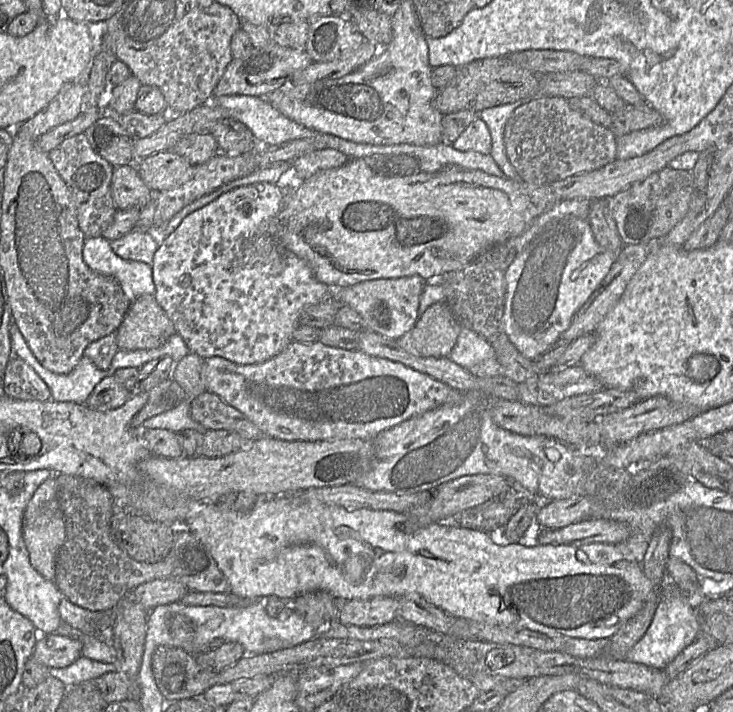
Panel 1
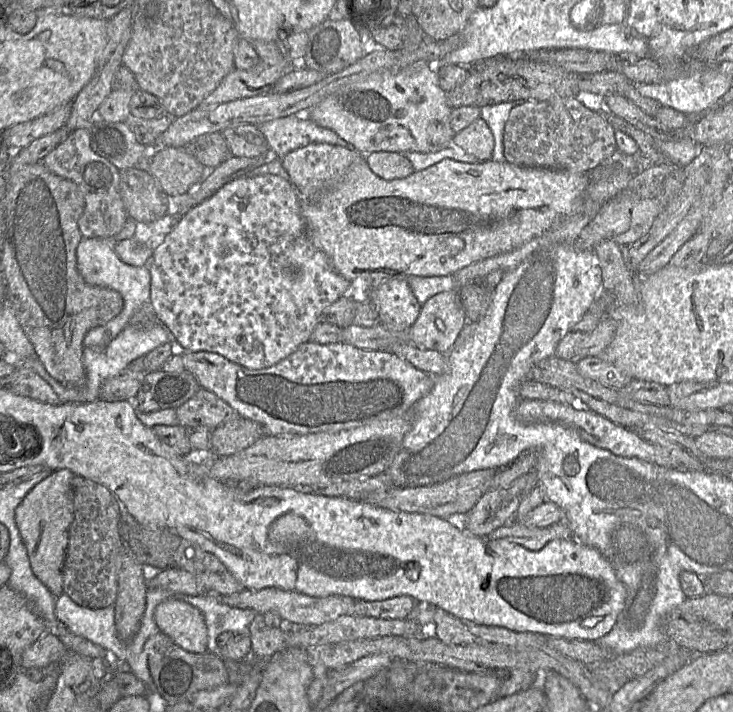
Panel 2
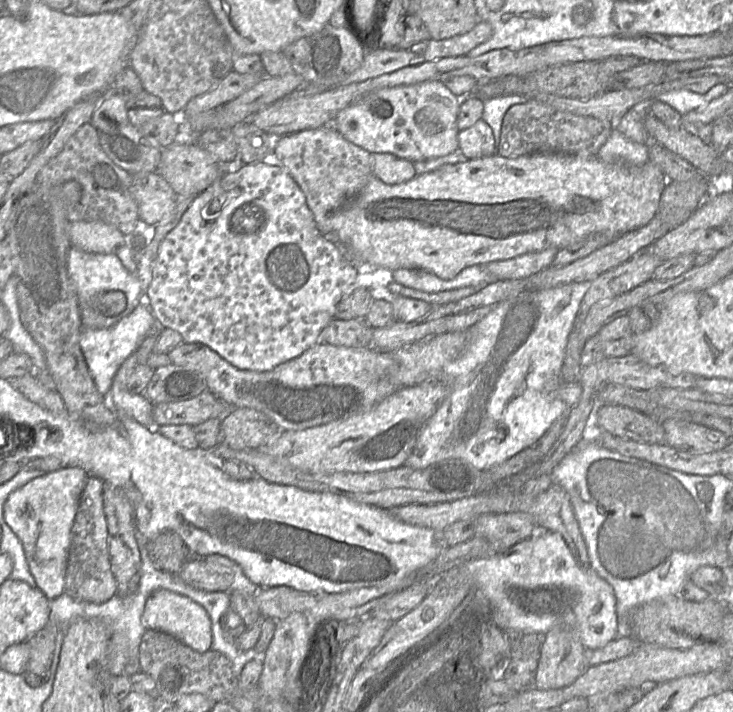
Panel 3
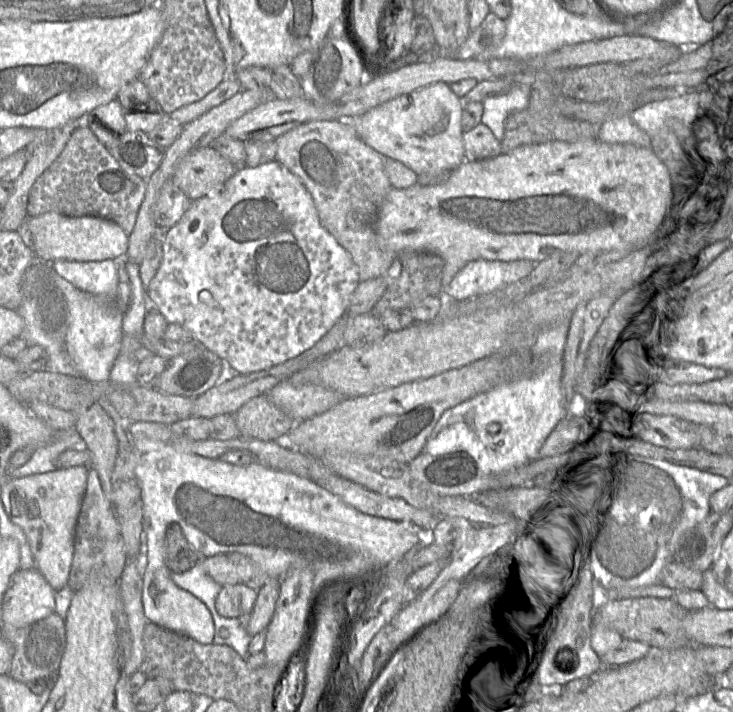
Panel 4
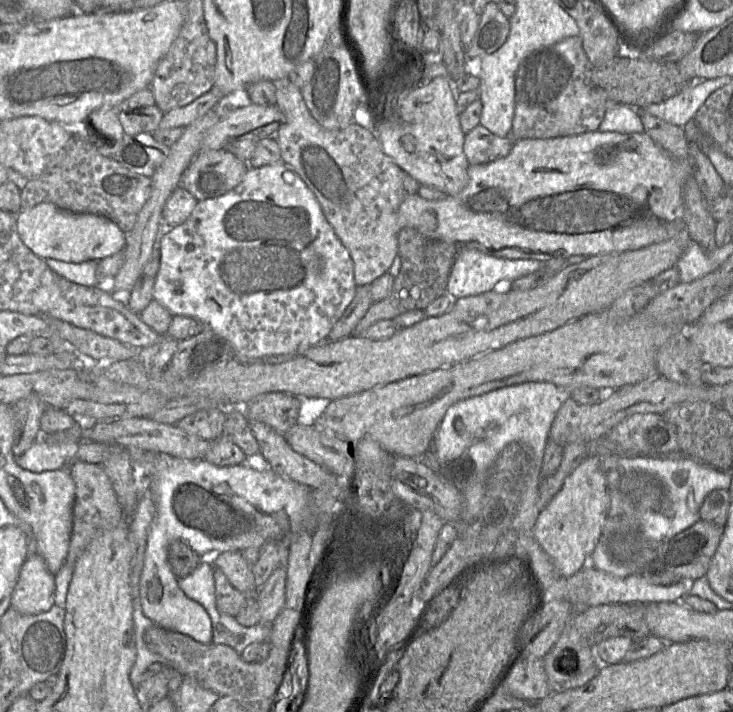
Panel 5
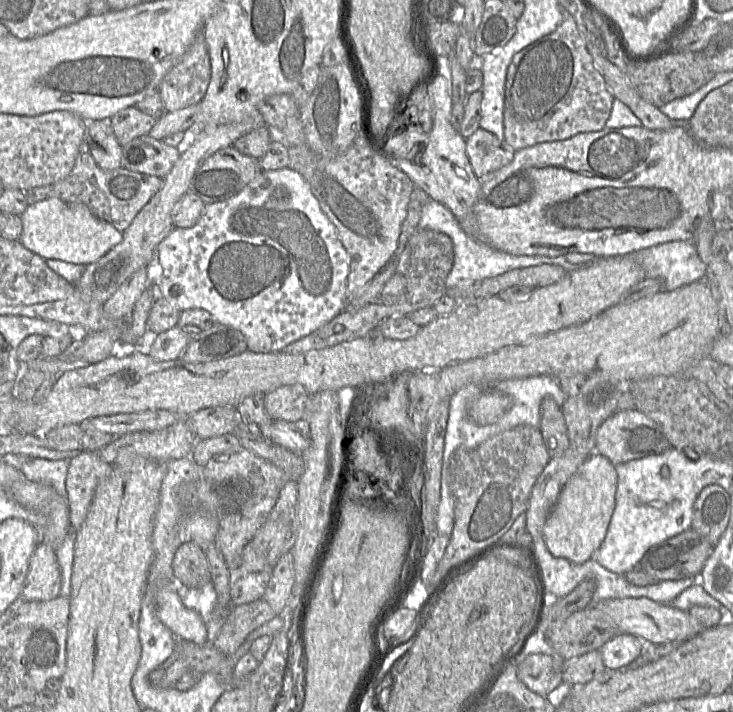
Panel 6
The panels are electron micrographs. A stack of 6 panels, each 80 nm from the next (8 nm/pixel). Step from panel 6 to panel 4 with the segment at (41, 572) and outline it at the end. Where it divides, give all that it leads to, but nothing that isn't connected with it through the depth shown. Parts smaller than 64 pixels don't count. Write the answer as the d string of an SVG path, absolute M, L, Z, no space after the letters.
M18 569L2 599L1 625L24 627L55 612L55 590L36 569Z

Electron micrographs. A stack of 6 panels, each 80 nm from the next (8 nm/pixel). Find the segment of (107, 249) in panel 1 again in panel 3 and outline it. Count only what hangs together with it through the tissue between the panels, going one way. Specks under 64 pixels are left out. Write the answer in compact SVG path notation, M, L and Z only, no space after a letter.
M71 247L67 257L67 272L74 282L79 298L80 308L91 304L96 297L107 291L121 291L126 297L126 310L129 315L139 304L145 303L145 292L137 274L129 272L115 252L98 254Z

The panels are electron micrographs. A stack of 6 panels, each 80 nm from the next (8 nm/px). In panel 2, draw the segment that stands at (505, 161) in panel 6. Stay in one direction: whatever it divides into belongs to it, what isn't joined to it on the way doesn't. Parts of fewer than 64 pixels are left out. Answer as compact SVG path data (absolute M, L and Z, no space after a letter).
M479 117L454 135L453 145L475 156L479 161L485 161L492 159L494 136L485 120Z

